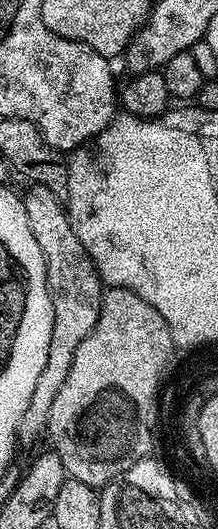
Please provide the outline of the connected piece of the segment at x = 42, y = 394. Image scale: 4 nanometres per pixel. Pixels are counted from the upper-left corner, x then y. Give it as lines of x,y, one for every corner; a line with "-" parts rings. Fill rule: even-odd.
30,185
28,189
23,194
23,213
27,216
29,231
33,233
37,249
45,261
45,288
47,300
53,309
53,327
51,340
45,348
43,372
37,374
35,392
31,392
27,412
21,416
20,429
44,431
51,404
59,388
63,388
67,372
71,372
71,363
75,360
75,352
79,352
79,344
87,340
87,336
97,327
103,283
79,236
75,236
66,203
49,188

